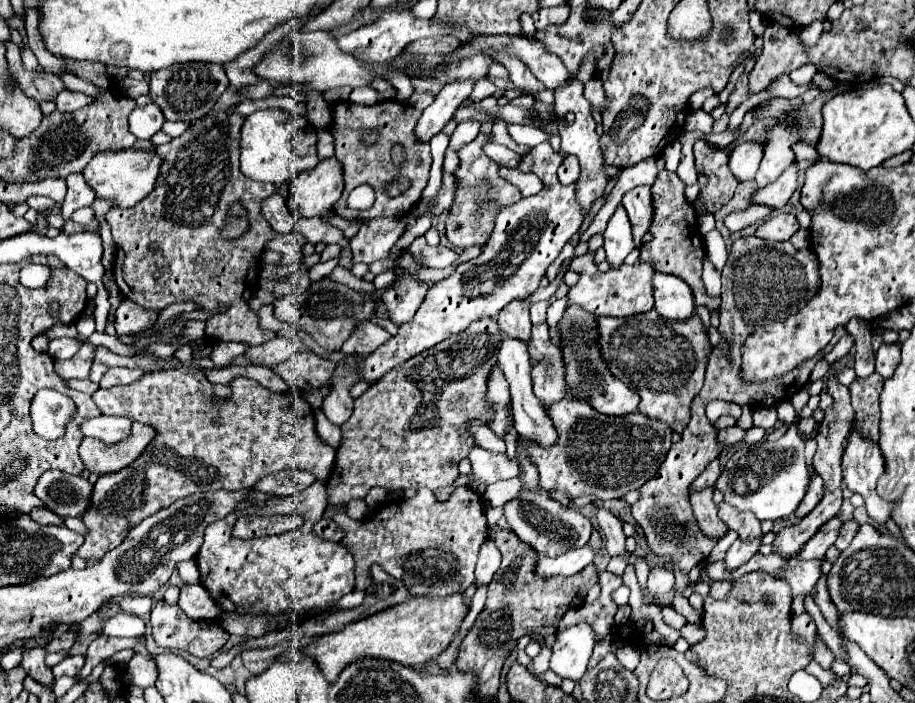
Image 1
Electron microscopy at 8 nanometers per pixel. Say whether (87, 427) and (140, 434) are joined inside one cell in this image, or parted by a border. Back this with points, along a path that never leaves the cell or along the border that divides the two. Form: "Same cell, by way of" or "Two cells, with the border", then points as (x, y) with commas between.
Two cells, with the border (84, 437), (93, 437), (94, 439), (102, 440), (102, 443), (114, 444), (129, 436), (134, 421)

